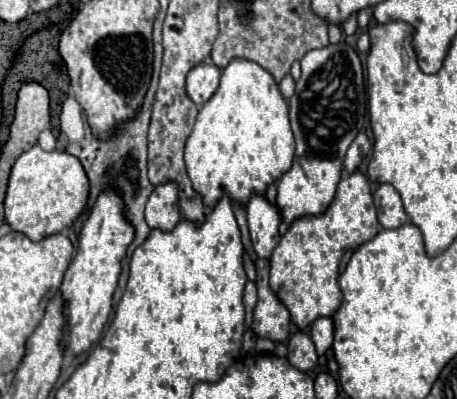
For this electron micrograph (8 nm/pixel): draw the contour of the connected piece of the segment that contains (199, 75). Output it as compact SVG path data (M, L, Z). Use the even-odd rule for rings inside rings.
M210 63L194 67L186 77L186 91L196 105L204 105L220 87L220 69Z

